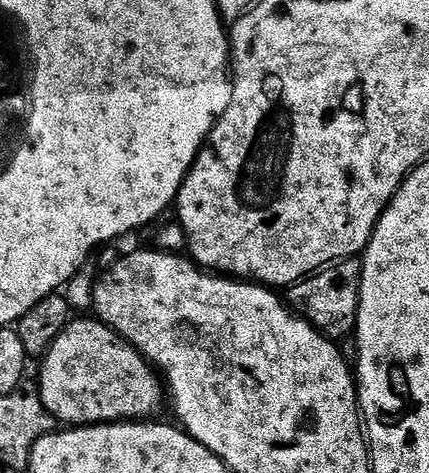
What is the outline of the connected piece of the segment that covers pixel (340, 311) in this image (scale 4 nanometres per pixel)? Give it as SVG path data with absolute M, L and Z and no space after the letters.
M356 257L352 258L342 258L340 262L332 263L324 268L318 269L316 272L309 275L308 278L302 278L300 282L293 283L292 286L288 287L287 290L287 302L290 307L296 313L300 314L302 318L305 318L306 320L311 323L314 328L317 330L320 330L322 334L325 335L327 338L332 338L334 340L341 340L341 337L344 336L344 334L352 335L354 333L356 324L357 324L357 309L359 308L359 292L361 291L361 264L360 261Z

